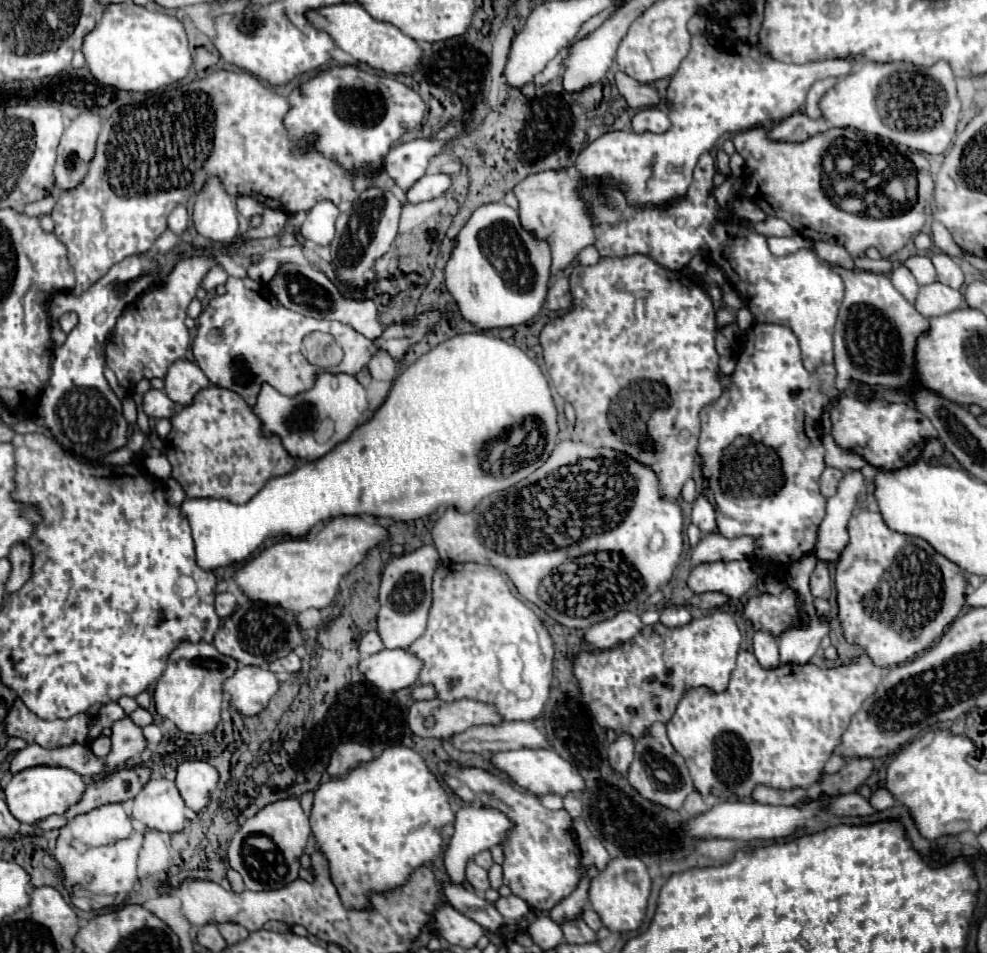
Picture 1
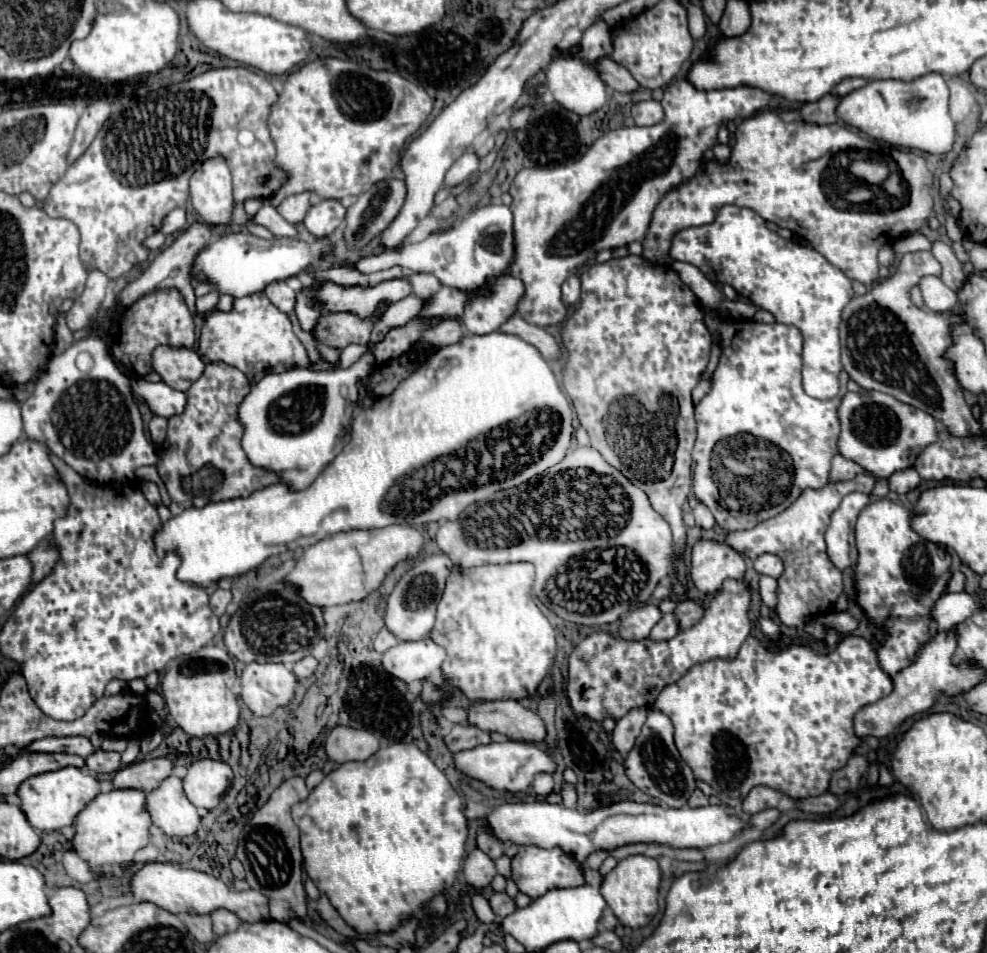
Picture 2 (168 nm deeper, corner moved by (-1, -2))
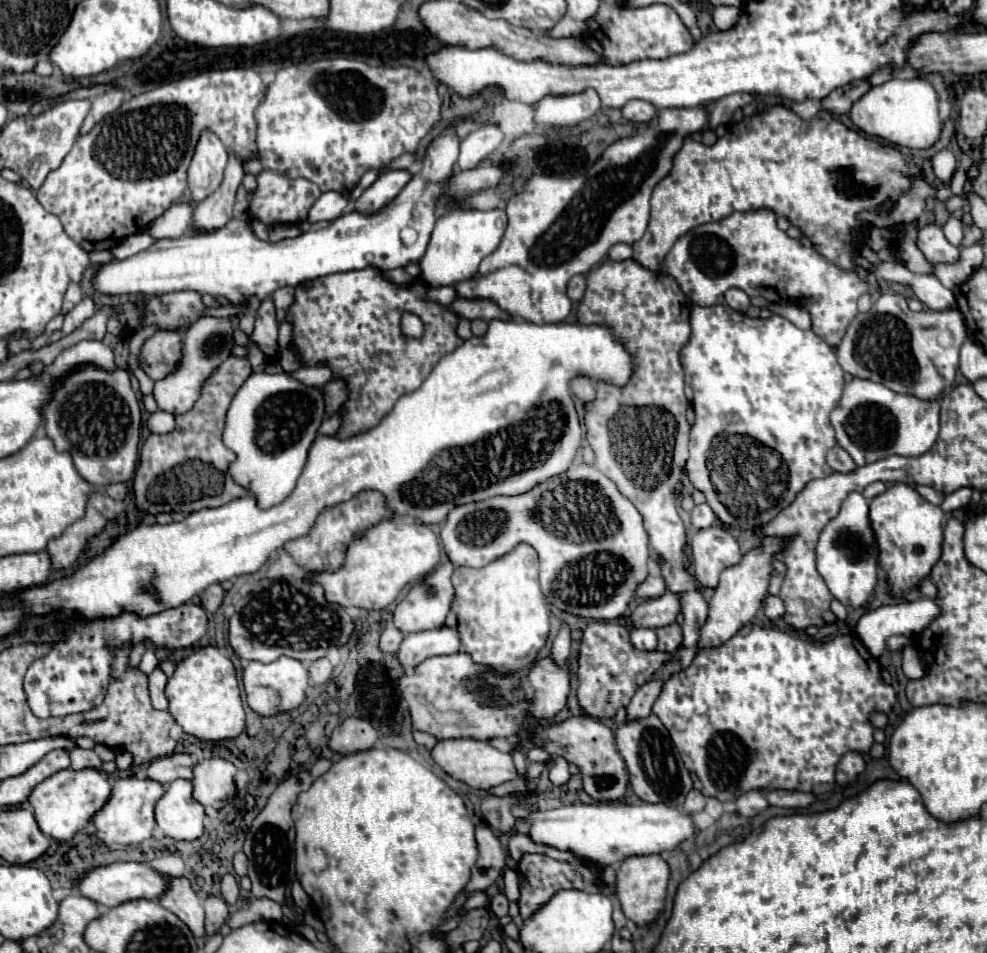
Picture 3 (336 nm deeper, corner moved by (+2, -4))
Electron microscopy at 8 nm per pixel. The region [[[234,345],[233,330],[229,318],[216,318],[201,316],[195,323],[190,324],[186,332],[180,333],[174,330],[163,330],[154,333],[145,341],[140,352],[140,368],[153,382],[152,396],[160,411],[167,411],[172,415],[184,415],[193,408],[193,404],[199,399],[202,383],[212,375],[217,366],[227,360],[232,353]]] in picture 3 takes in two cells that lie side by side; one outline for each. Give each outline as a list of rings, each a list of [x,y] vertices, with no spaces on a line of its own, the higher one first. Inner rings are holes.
[[[201,316],[195,323],[190,324],[183,333],[183,357],[175,372],[153,383],[152,396],[160,411],[172,415],[184,415],[193,408],[199,399],[202,383],[212,375],[217,366],[227,360],[234,345],[233,330],[229,318]]]
[[[163,330],[145,341],[140,352],[140,368],[152,382],[175,372],[183,357],[183,333]]]

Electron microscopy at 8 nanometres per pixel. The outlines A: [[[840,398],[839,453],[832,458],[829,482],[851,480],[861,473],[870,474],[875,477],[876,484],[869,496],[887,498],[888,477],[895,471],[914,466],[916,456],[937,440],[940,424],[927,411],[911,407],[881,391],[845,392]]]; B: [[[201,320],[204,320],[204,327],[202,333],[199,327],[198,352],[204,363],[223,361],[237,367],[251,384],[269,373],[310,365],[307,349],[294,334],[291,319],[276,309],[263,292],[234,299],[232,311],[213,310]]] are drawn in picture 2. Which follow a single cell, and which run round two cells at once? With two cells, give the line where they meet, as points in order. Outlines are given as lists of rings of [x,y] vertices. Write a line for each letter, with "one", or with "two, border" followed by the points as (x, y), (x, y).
A: two, border (839, 453), (857, 462), (869, 473)
B: one

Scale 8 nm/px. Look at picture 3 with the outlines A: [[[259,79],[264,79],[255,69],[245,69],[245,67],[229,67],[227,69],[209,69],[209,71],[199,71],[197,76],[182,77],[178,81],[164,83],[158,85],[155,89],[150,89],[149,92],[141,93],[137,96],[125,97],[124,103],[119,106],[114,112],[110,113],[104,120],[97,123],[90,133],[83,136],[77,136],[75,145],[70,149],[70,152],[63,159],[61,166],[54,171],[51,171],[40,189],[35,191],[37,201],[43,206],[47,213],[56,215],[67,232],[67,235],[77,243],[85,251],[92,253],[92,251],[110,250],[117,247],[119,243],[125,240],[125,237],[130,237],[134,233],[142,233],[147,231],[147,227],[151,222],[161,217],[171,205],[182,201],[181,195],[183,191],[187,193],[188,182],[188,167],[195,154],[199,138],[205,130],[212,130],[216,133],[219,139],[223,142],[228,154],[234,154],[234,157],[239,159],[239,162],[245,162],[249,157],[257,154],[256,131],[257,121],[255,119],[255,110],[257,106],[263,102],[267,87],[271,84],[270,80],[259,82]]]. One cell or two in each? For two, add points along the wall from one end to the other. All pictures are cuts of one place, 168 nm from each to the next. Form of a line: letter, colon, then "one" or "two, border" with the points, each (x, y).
A: one

